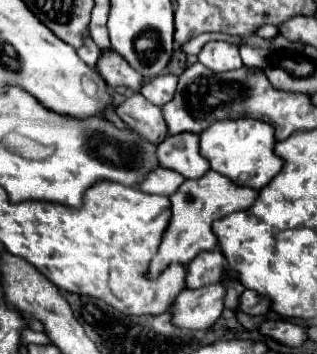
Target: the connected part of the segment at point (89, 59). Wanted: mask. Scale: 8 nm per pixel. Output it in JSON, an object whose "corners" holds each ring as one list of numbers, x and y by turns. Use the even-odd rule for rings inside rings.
{"corners":[[90,31,86,33,86,43,78,49,78,55,80,55,80,59,82,59,86,65,90,65,90,67,96,65,96,59,98,59,98,55,100,55,100,49,98,49,98,45,90,39]]}

